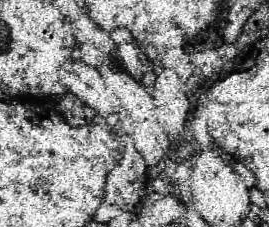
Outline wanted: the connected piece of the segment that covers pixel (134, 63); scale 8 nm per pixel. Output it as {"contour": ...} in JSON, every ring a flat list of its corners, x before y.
{"contour":[[124,43,118,47,118,59,122,59,122,67,134,75,134,79,142,79,142,69,140,69,140,49,134,43]]}

